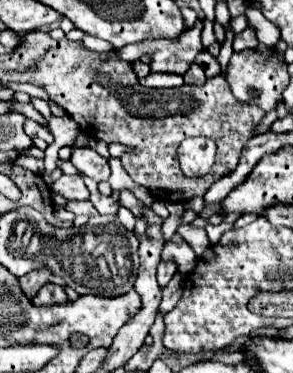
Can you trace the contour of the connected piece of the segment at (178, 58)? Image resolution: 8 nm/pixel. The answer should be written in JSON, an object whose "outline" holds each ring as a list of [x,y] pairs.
{"outline":[[[197,20],[193,28],[181,34],[181,40],[145,40],[123,46],[119,50],[119,58],[129,62],[139,60],[139,56],[151,56],[151,72],[169,72],[169,74],[185,74],[193,64],[195,56],[201,52],[201,30],[203,20]]]}

